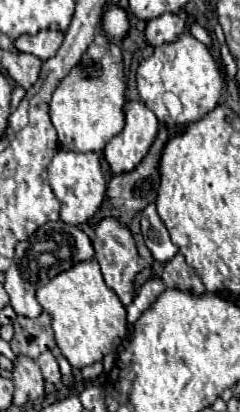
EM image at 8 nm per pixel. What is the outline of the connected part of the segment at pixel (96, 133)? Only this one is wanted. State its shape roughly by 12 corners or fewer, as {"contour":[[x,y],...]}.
{"contour":[[103,33],[59,83],[61,149],[101,153],[125,125],[125,65]]}

